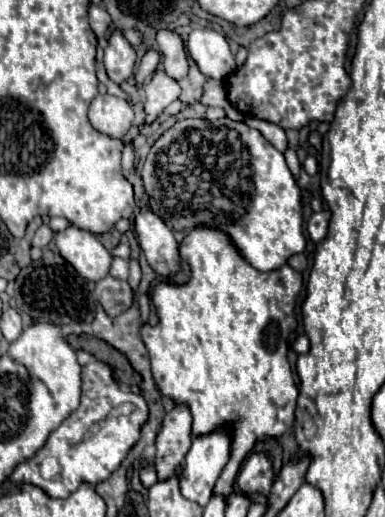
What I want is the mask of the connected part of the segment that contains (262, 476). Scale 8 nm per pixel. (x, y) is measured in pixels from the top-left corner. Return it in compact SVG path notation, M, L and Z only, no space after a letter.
M264 452L250 454L238 472L236 484L244 494L252 492L268 494L272 486L272 464L268 456Z

